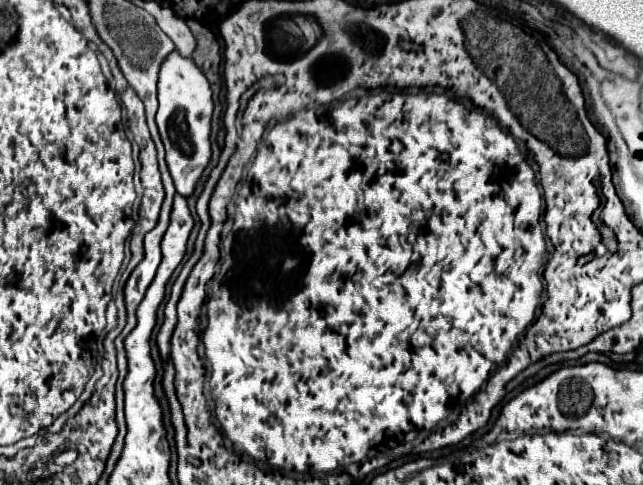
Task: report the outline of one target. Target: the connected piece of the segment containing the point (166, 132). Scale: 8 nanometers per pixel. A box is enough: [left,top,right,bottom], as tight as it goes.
[156,51,214,197]

